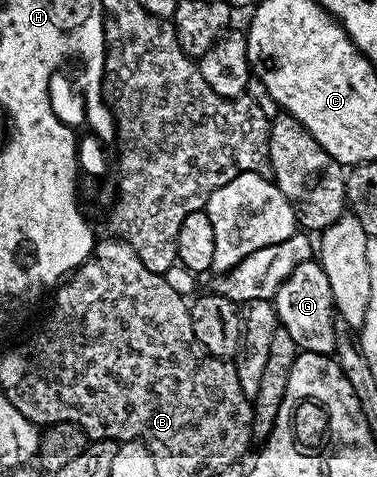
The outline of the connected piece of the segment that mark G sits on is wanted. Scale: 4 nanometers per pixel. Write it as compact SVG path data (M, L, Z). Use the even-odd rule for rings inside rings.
M310 259L299 263L272 297L280 328L291 334L298 350L307 353L332 354L335 350L335 310L331 299L331 283L323 271L320 260Z

